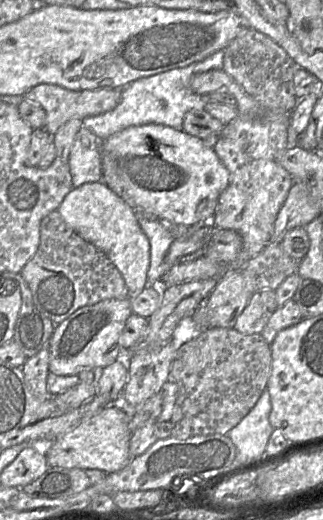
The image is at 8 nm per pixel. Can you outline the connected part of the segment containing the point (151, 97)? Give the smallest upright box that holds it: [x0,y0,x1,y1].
[82,50,224,141]

